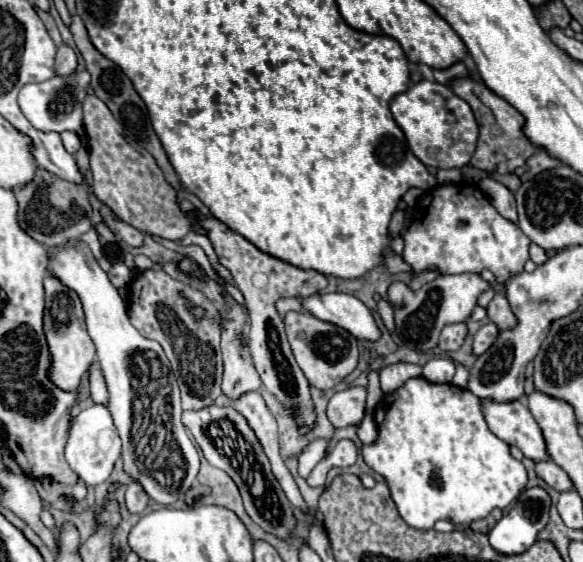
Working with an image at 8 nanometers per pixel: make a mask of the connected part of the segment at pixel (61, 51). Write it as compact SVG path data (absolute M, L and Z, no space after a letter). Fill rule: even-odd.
M61 45L57 49L57 57L55 57L55 75L59 77L71 77L75 75L77 69L77 55L69 45Z

